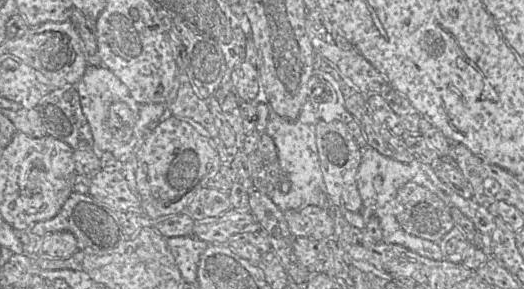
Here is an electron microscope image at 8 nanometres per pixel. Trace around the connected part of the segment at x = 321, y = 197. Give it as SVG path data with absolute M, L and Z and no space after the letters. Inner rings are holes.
M309 99L303 105L297 119L293 121L278 116L270 109L265 133L274 141L280 167L289 178L291 187L287 193L283 193L279 188L274 188L266 195L282 211L308 205L327 207L328 204L332 204L325 191L316 144L316 126L320 120L315 101Z

